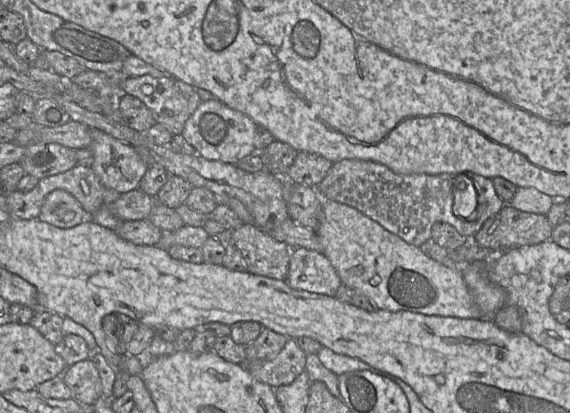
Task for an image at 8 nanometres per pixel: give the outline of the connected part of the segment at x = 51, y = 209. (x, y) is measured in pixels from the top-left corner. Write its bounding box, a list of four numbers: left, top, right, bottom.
[38,189,87,228]

